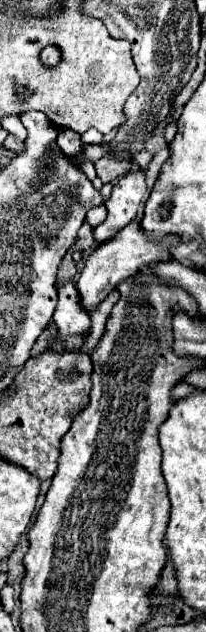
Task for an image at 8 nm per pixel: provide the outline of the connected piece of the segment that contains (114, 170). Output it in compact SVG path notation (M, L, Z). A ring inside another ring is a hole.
M105 155L99 161L95 161L95 171L97 171L97 177L103 183L113 183L113 181L117 181L119 177L123 177L131 171L131 163L125 161L125 159L121 161L121 159Z

